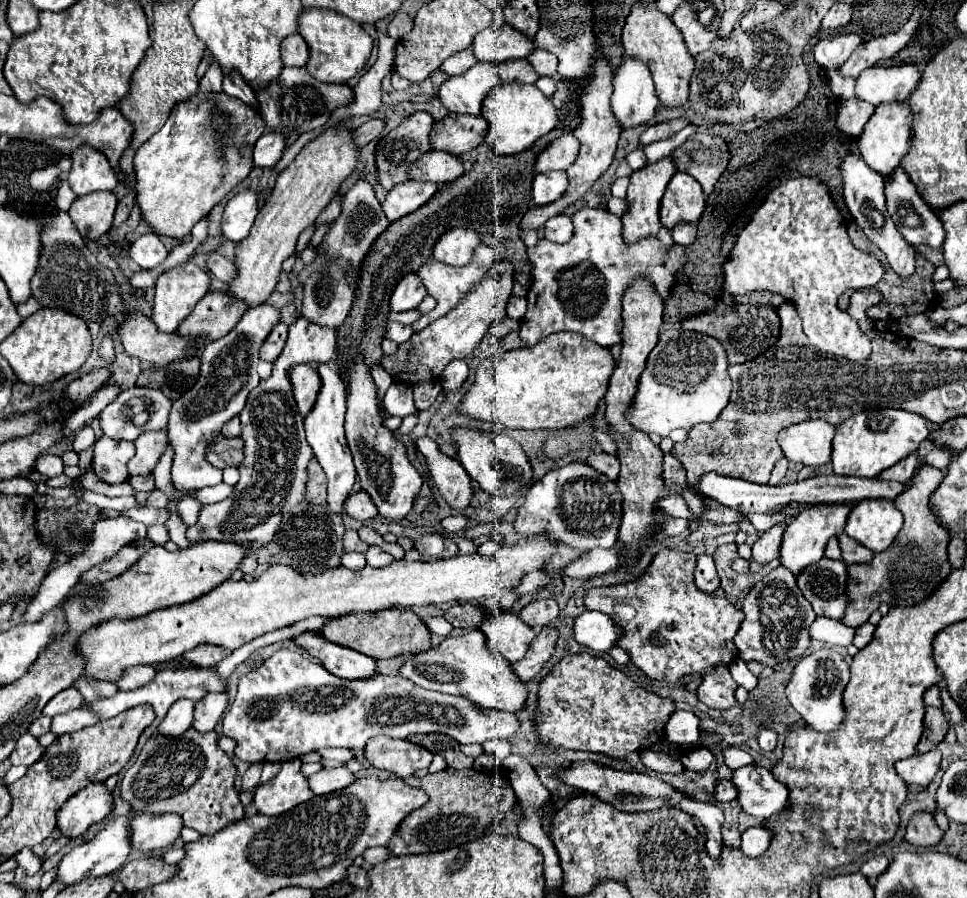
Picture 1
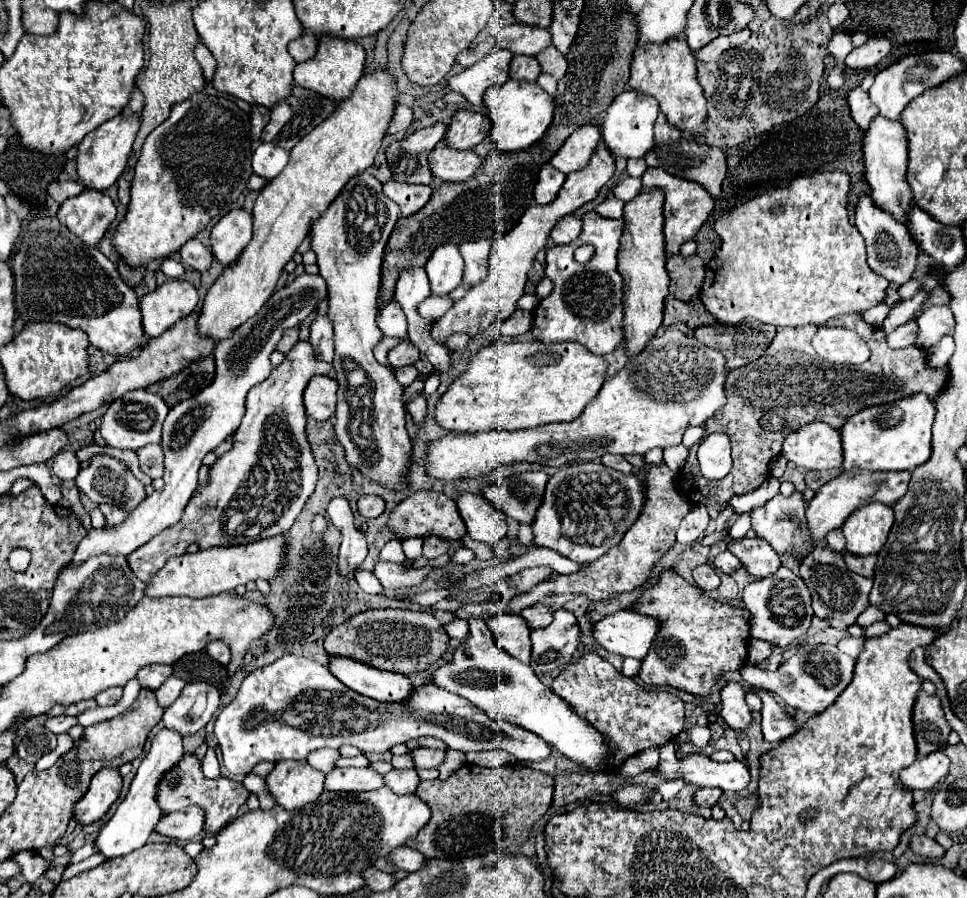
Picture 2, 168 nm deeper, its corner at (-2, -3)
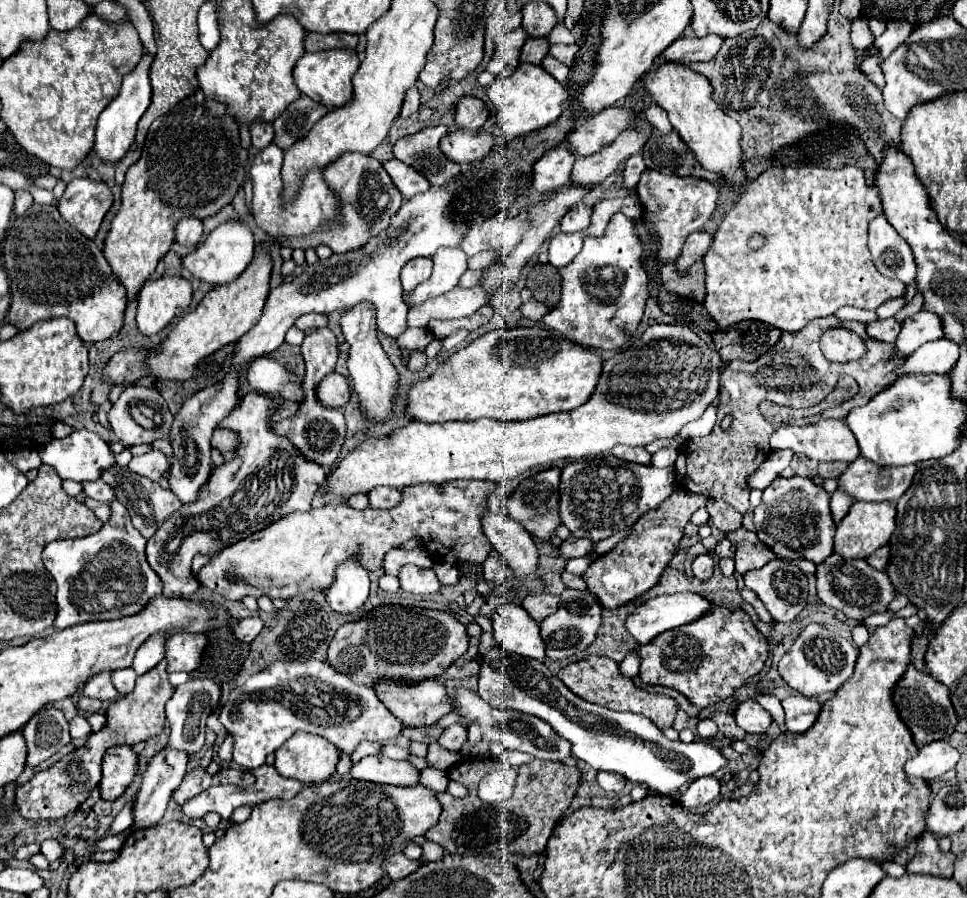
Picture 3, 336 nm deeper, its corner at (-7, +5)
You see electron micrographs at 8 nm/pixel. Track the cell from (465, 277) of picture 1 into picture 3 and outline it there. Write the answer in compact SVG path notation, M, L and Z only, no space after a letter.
M506 212L496 214L494 218L484 220L482 224L476 224L470 228L462 242L462 250L468 256L474 256L482 250L498 250L504 246L510 246L510 250L522 240L524 232L530 228L530 224L522 218L512 218Z

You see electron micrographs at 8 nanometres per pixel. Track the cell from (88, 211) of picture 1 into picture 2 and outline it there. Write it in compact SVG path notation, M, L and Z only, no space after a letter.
M83 190L79 196L67 198L57 216L85 244L97 246L115 220L115 204L103 192Z

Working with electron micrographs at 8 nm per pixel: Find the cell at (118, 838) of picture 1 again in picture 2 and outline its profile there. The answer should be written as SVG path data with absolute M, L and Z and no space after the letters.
M171 728L159 730L157 736L153 738L149 752L143 758L143 762L141 762L141 766L137 770L137 776L131 782L127 798L119 804L119 808L115 810L111 820L101 828L101 832L99 832L97 840L95 840L97 852L101 856L105 856L107 860L127 856L127 854L135 852L137 848L145 846L149 834L153 832L155 824L161 818L161 810L157 808L157 802L155 802L157 780L161 780L161 772L169 770L173 764L177 764L177 760L181 760L181 756L183 756L183 742L181 740L183 740L181 734L177 730L171 730Z

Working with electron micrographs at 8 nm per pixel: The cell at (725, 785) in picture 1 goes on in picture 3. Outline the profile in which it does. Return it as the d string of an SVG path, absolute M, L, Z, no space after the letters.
M702 776L694 782L690 782L688 790L678 798L682 808L694 810L698 806L704 806L712 802L720 794L720 782L714 776Z

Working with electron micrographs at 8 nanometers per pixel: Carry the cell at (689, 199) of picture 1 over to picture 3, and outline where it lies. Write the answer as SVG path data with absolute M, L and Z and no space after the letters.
M646 170L642 174L636 192L644 210L646 224L650 226L650 234L658 240L658 250L654 252L654 258L658 260L658 264L668 264L678 256L688 234L702 230L704 224L710 220L718 200L716 186L702 178L666 176L654 170Z

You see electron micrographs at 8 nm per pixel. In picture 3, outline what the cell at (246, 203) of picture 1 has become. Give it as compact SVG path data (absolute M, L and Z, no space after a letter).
M226 222L226 224L218 226L212 234L208 234L208 238L196 250L192 250L192 254L184 256L184 268L188 268L190 274L194 278L198 278L200 282L208 282L212 286L230 284L252 262L254 246L256 246L254 236L252 236L252 232L250 232L250 228L246 224L242 224L242 222Z

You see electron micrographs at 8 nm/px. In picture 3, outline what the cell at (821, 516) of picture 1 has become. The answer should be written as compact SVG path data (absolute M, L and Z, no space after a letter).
M858 458L840 476L838 488L850 492L850 496L854 496L856 500L894 502L910 488L914 474L914 464L880 468L866 458Z

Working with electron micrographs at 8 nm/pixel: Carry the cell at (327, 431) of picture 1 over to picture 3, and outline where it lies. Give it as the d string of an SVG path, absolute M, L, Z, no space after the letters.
M350 558L346 564L338 566L336 580L326 592L326 600L334 612L352 614L358 612L370 592L368 572L358 564L356 558Z

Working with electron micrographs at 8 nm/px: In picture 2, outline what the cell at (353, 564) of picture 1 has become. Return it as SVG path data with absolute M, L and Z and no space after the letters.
M363 568L355 570L355 580L357 580L357 584L361 586L363 592L369 592L369 594L381 594L383 592L381 582L369 570L363 570Z

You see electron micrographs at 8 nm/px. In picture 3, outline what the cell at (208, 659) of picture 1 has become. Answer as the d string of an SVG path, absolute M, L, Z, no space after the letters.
M254 616L254 618L242 620L236 628L232 628L232 632L234 632L234 636L236 636L238 640L242 640L242 642L252 642L252 640L262 632L262 628L264 628L264 620L260 620L258 616Z

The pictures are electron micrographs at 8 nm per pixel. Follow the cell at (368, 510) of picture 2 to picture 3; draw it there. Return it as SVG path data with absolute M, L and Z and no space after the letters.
M386 486L374 488L368 496L370 496L370 506L372 508L394 508L402 500L402 492L400 490L386 488Z

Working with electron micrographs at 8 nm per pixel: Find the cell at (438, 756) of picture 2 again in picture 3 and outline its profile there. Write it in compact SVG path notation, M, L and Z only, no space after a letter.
M462 724L448 726L440 736L440 744L448 750L454 750L454 752L458 752L466 740L468 740L468 728Z

